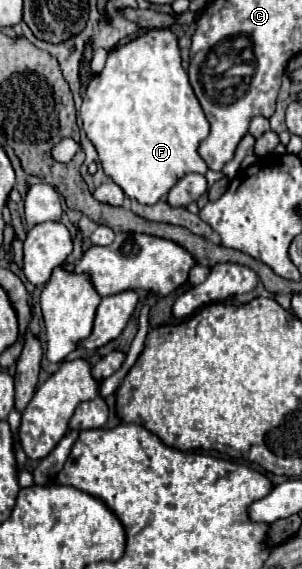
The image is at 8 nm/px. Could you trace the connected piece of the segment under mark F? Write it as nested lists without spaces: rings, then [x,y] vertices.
[[[154,28],[126,46],[110,50],[104,70],[96,74],[86,88],[80,116],[86,136],[100,156],[104,174],[110,176],[128,198],[140,204],[156,204],[182,176],[206,172],[206,162],[198,154],[198,144],[208,136],[210,124],[188,82],[188,72],[182,68],[178,36],[172,30]]]

